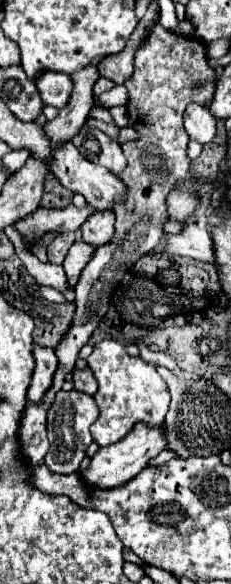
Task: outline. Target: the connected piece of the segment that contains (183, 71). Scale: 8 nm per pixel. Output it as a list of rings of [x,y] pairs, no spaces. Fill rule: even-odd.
[[[161,25],[153,29],[153,35],[135,51],[135,71],[125,81],[125,87],[129,91],[129,103],[127,103],[127,115],[129,125],[135,127],[141,135],[137,141],[123,143],[123,153],[127,157],[127,167],[117,177],[125,183],[127,195],[125,199],[117,199],[113,213],[117,217],[115,221],[115,235],[109,243],[97,247],[93,259],[81,273],[81,279],[75,287],[75,317],[73,327],[67,331],[63,341],[57,345],[55,355],[59,359],[57,379],[53,379],[53,387],[49,389],[49,395],[45,395],[45,403],[41,407],[29,403],[21,425],[17,431],[19,439],[19,451],[29,467],[35,467],[43,463],[49,441],[47,441],[47,407],[53,403],[53,395],[61,389],[65,383],[65,375],[75,367],[75,359],[79,349],[89,341],[91,333],[99,325],[101,317],[107,313],[109,297],[127,273],[129,267],[137,263],[137,259],[145,253],[149,253],[153,247],[161,243],[163,237],[163,225],[169,219],[167,213],[167,195],[175,189],[177,183],[185,181],[189,175],[189,157],[187,157],[187,141],[183,129],[183,111],[189,103],[201,103],[207,105],[209,99],[213,99],[215,93],[215,81],[207,81],[213,77],[213,69],[207,65],[207,45],[199,39],[181,39],[171,31],[165,31]],[[197,81],[203,81],[201,87],[195,87]]]

